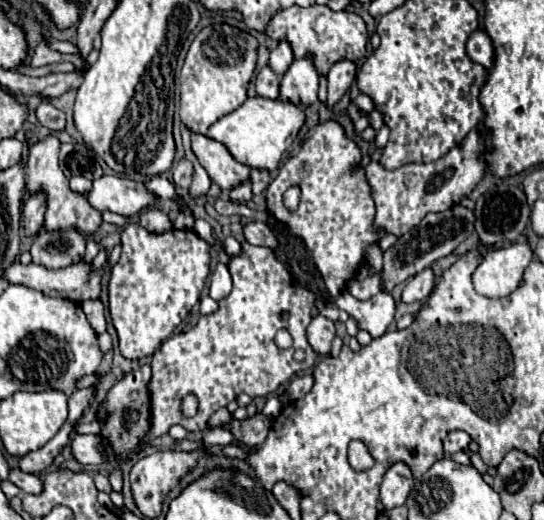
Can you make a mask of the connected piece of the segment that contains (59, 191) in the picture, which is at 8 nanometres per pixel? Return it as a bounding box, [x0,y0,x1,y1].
[26,134,100,232]

